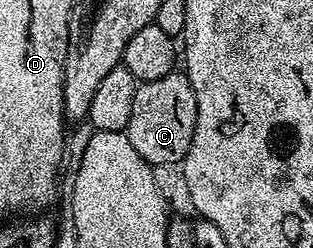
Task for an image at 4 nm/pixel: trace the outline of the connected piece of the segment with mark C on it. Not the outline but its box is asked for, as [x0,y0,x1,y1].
[126,72,197,168]

